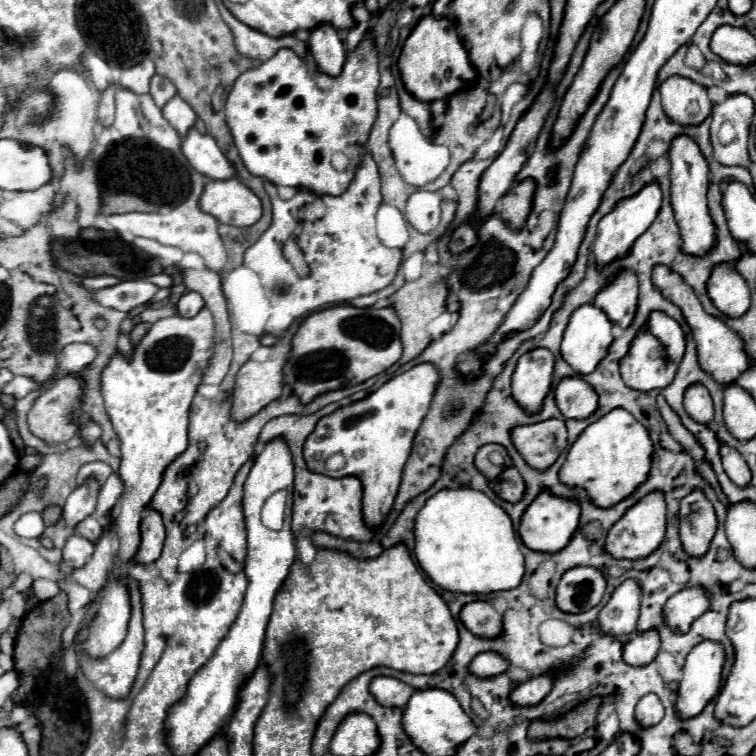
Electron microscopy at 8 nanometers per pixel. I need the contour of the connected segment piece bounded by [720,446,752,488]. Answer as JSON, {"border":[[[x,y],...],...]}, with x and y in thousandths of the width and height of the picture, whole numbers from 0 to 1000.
{"border":[[[955,590],[952,601],[955,601],[958,622],[960,622],[960,627],[966,630],[966,635],[968,635],[974,643],[979,643],[979,646],[989,643],[992,635],[995,635],[995,624],[992,624],[987,608],[984,608],[971,593],[966,593],[966,590]]]}

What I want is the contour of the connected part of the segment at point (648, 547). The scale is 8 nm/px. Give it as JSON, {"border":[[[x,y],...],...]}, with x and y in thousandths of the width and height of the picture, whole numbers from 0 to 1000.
{"border":[[[873,651],[857,653],[852,661],[847,661],[841,669],[836,669],[804,704],[799,728],[807,735],[815,735],[817,741],[847,741],[852,735],[860,735],[873,725],[881,706],[881,664]]]}

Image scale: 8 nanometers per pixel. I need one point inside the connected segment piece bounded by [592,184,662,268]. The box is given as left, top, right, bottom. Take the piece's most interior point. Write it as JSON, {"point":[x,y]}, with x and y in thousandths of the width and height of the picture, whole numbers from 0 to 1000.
{"point":[835,287]}

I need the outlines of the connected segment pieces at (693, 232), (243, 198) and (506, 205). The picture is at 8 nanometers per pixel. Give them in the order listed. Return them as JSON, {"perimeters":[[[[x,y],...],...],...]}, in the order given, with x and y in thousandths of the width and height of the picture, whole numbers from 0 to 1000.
{"perimeters":[[[[897,180],[889,185],[884,209],[889,217],[886,238],[889,238],[889,275],[894,286],[894,296],[902,312],[902,333],[910,339],[934,339],[947,328],[947,299],[937,280],[934,254],[937,254],[937,214],[931,212],[921,188],[910,180]]],[[[315,235],[275,238],[265,259],[265,275],[280,283],[291,296],[325,302],[347,286],[344,262]]],[[[688,238],[661,265],[661,270],[659,270],[659,275],[664,275],[661,288],[669,294],[669,299],[675,304],[693,302],[693,296],[704,280],[706,254],[709,254],[709,238]]]]}

